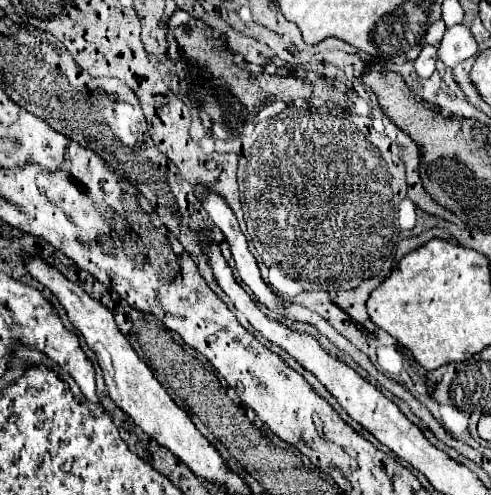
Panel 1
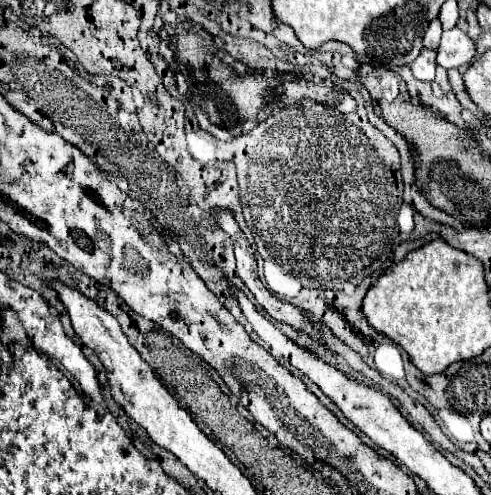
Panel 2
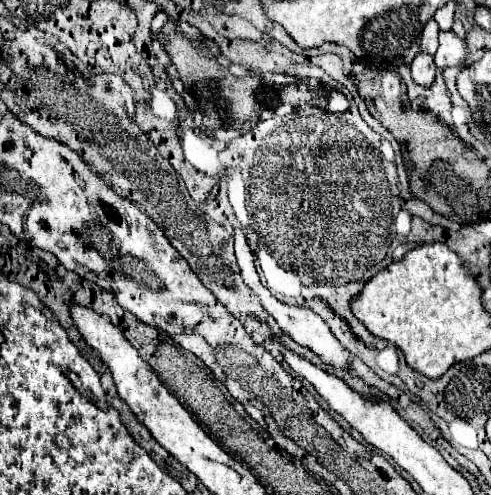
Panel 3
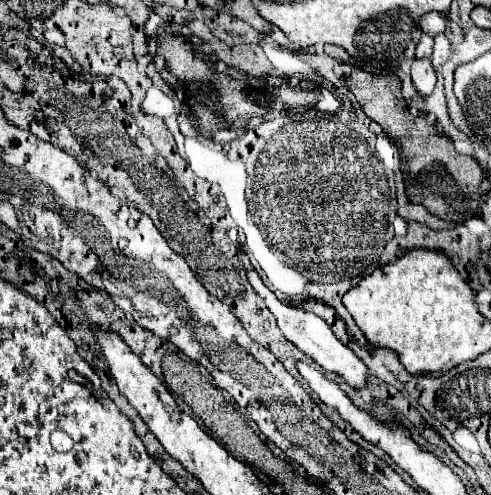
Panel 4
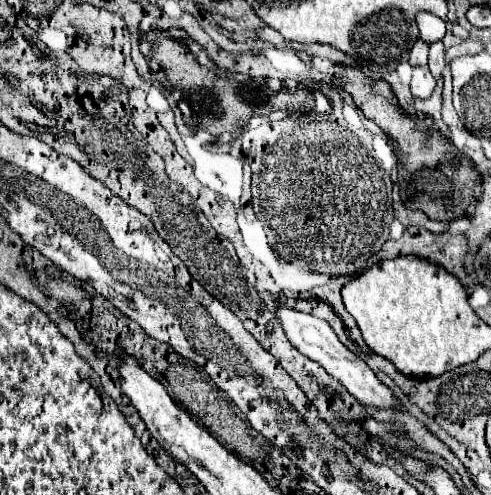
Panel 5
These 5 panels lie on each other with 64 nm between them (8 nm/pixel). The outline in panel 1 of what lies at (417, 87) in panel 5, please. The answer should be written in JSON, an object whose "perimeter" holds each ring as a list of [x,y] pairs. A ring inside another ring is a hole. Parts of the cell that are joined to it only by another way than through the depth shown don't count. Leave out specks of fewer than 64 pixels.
{"perimeter":[[[426,44],[426,46],[422,48],[420,56],[418,56],[416,62],[414,62],[416,74],[418,74],[420,78],[430,78],[430,76],[432,76],[434,68],[436,68],[436,60],[438,60],[436,52],[438,52],[436,46],[428,46],[428,44]]]}

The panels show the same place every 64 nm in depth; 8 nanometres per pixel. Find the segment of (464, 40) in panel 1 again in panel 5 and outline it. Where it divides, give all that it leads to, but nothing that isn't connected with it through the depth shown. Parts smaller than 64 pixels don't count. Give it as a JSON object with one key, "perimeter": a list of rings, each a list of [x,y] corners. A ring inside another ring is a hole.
{"perimeter":[[[436,42],[430,46],[430,56],[428,56],[428,68],[432,72],[432,76],[438,80],[442,76],[442,70],[446,66],[446,60],[444,60],[444,44],[442,42]]]}

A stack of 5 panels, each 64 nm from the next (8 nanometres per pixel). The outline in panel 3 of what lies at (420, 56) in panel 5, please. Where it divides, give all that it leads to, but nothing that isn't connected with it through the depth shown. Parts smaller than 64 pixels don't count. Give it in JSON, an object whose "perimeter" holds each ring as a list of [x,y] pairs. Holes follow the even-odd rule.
{"perimeter":[[[430,20],[424,30],[422,30],[422,42],[420,42],[420,50],[426,54],[434,54],[436,52],[436,44],[438,44],[438,24],[434,20]]]}

